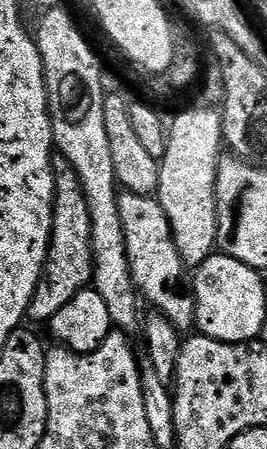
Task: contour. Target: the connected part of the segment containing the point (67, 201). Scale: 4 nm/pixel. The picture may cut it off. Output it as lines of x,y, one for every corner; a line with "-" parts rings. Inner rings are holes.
60,154
54,155
53,172
57,175
55,188
55,202
53,203
53,233
49,243
49,257
45,259
45,274
42,276
39,286
33,295
33,301
27,313
28,319
48,322
75,298
75,294
86,291
93,282
93,230
91,228
91,210
87,204
83,182
79,180
79,174
67,162
67,158

